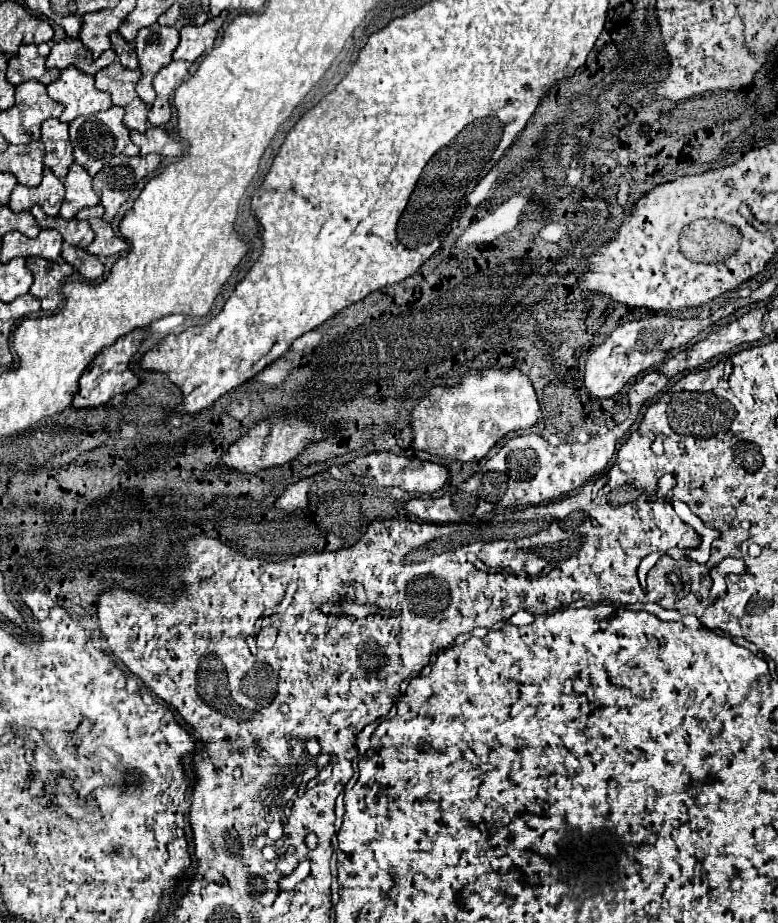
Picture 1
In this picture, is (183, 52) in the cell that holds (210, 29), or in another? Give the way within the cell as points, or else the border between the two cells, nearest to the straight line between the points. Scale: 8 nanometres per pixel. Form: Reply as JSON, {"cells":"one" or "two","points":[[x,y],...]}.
{"cells":"one","points":[[194,45],[184,45]]}

